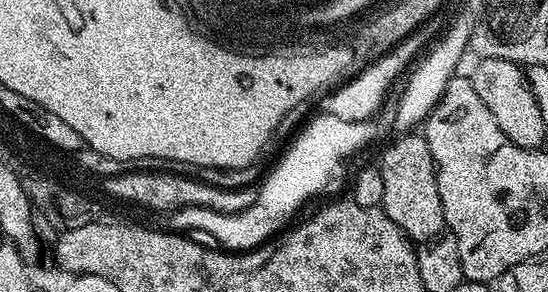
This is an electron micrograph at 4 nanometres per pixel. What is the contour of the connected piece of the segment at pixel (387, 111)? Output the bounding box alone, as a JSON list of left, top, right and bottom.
[170,96,397,252]

